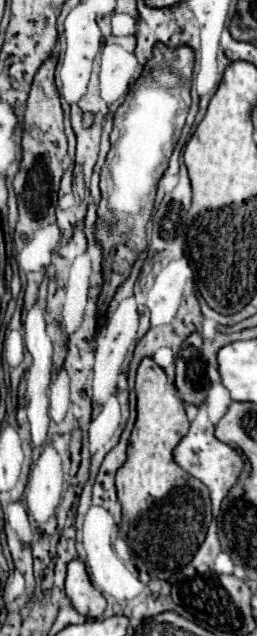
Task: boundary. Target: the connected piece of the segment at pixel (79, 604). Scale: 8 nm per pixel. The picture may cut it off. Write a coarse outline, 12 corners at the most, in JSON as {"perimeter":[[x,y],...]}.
{"perimeter":[[85,564],[67,566],[65,590],[73,608],[99,618],[105,596],[89,582]]}

